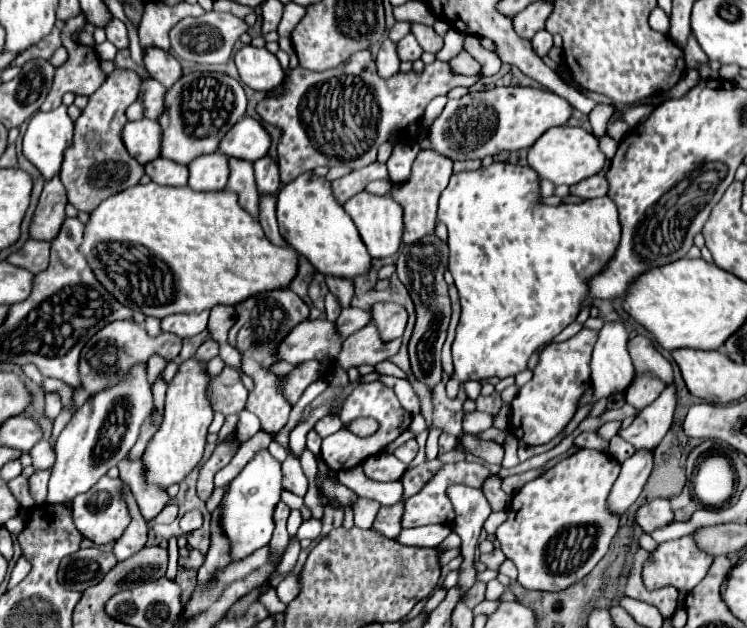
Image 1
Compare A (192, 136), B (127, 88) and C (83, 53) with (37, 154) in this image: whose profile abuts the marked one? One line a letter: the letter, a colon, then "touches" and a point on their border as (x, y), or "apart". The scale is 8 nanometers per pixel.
A: apart
B: touches (66, 148)
C: touches (50, 110)

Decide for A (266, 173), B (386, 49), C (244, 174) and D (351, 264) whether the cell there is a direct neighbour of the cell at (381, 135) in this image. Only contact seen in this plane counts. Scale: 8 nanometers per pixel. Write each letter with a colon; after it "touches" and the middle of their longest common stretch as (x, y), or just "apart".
A: touches (279, 172)
B: touches (379, 75)
C: apart
D: touches (297, 177)

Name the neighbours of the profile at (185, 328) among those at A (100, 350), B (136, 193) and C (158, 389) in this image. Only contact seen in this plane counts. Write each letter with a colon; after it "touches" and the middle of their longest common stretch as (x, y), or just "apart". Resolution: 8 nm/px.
A: touches (173, 334)
B: touches (185, 313)
C: apart

